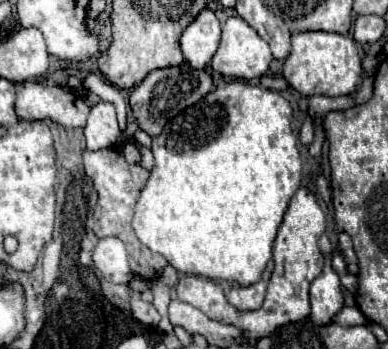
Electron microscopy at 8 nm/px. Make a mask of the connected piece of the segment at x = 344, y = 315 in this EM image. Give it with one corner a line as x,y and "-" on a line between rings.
343,307
341,313
335,317
335,321
343,327
351,327
351,325
365,325
367,319
363,317
363,313
357,307

